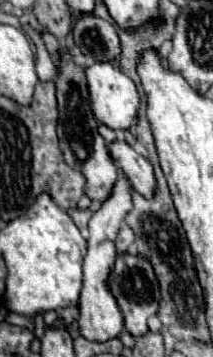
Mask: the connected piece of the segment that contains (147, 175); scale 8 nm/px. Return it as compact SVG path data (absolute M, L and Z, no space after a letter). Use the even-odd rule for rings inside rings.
M123 141L111 143L109 149L113 157L117 157L117 165L129 177L133 189L145 199L153 199L157 191L157 179L153 173L153 165Z

